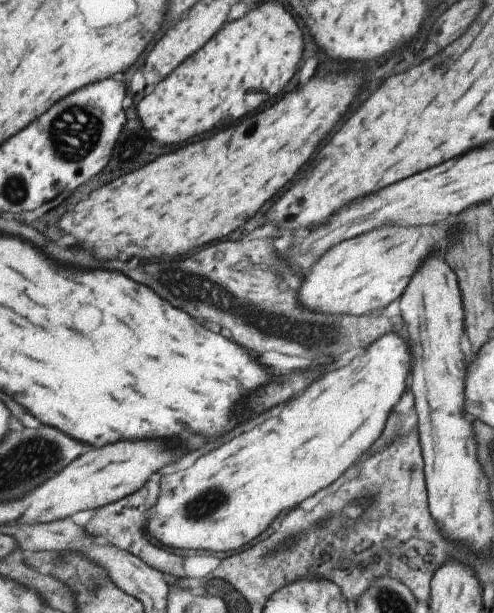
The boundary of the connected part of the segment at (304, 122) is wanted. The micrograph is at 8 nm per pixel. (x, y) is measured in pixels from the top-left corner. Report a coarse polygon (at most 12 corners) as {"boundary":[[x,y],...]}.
{"boundary":[[364,72],[310,78],[94,190],[96,258],[184,256],[312,158]]}

